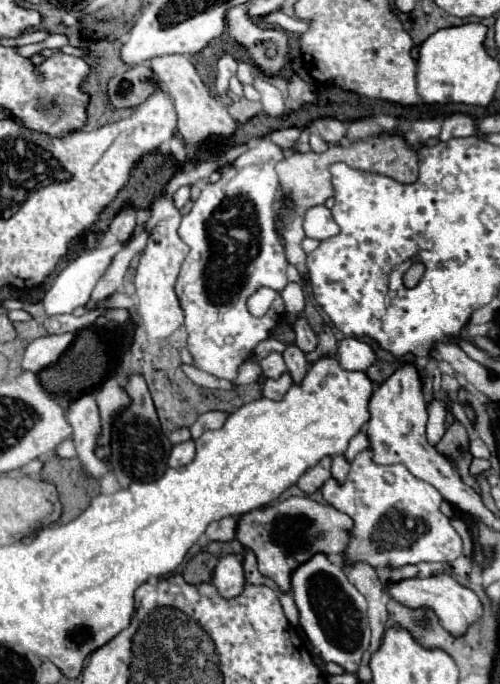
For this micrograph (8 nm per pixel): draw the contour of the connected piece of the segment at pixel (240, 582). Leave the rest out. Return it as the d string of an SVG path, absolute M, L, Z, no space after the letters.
M232 554L220 558L214 568L214 574L212 574L212 584L216 586L216 590L222 598L226 598L226 600L236 598L246 584L242 562Z

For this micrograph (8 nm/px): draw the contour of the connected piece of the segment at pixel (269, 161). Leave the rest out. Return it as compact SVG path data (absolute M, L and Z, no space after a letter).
M268 138L252 140L252 142L250 142L250 148L248 148L242 156L236 158L234 168L228 168L228 170L220 176L220 180L218 180L216 184L206 184L206 186L202 188L202 194L192 202L190 210L182 216L182 222L180 222L178 234L180 234L180 238L188 244L190 252L188 252L184 264L182 264L182 270L180 270L180 276L178 276L178 280L176 280L174 290L176 290L176 296L178 296L180 308L184 310L184 316L186 316L186 322L184 322L184 324L186 324L186 330L188 330L188 350L190 350L190 354L192 354L192 364L194 364L196 368L200 368L200 370L204 370L204 372L216 376L216 378L234 380L238 366L252 356L252 350L256 348L256 344L262 342L262 340L266 340L266 338L270 336L270 330L272 330L272 328L278 324L278 320L284 316L284 300L282 300L282 298L276 298L276 300L272 302L270 310L268 310L262 318L252 316L252 314L248 312L248 306L246 306L248 298L250 298L256 290L260 290L260 288L272 288L272 290L276 290L276 292L280 294L280 292L284 290L284 286L288 284L288 278L286 278L288 260L286 260L286 256L284 256L284 252L282 252L282 244L278 242L278 236L276 236L276 230L274 230L274 210L272 210L274 196L276 196L276 190L278 190L278 176L276 176L276 172L274 172L274 166L276 166L276 162L282 160L284 156L286 156L284 150L278 148L272 140L268 140Z

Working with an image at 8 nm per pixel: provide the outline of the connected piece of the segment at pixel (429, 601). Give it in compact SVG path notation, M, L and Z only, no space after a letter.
M440 574L440 576L430 576L430 578L410 578L410 580L394 582L394 584L386 584L386 590L390 592L390 596L394 600L402 602L404 606L410 606L414 610L416 608L434 610L440 624L454 636L464 634L466 628L482 616L482 604L478 600L478 596L472 590L460 586L450 574Z

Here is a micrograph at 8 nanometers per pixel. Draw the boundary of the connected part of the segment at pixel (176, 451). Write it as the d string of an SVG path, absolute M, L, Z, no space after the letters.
M192 440L182 442L182 444L176 444L172 448L170 458L168 458L168 466L170 468L178 468L178 466L188 464L190 460L194 460L194 442Z

